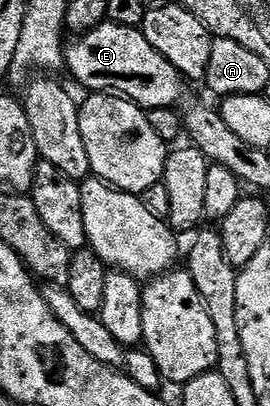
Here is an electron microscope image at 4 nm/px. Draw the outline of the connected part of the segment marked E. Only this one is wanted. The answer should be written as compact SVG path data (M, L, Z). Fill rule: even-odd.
M111 22L99 24L94 30L75 37L66 48L66 68L92 94L115 94L131 100L139 108L171 108L179 105L186 81L180 71L150 42L146 42L140 28L127 28ZM73 43L73 44L72 44Z

